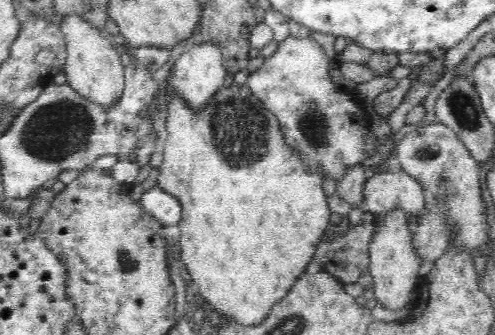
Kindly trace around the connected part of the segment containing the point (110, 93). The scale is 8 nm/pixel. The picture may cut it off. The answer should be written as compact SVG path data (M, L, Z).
M69 16L58 18L58 25L66 38L67 57L64 60L64 73L67 84L83 96L105 108L110 108L119 101L124 87L123 64L116 45L103 30L94 28L83 18Z

